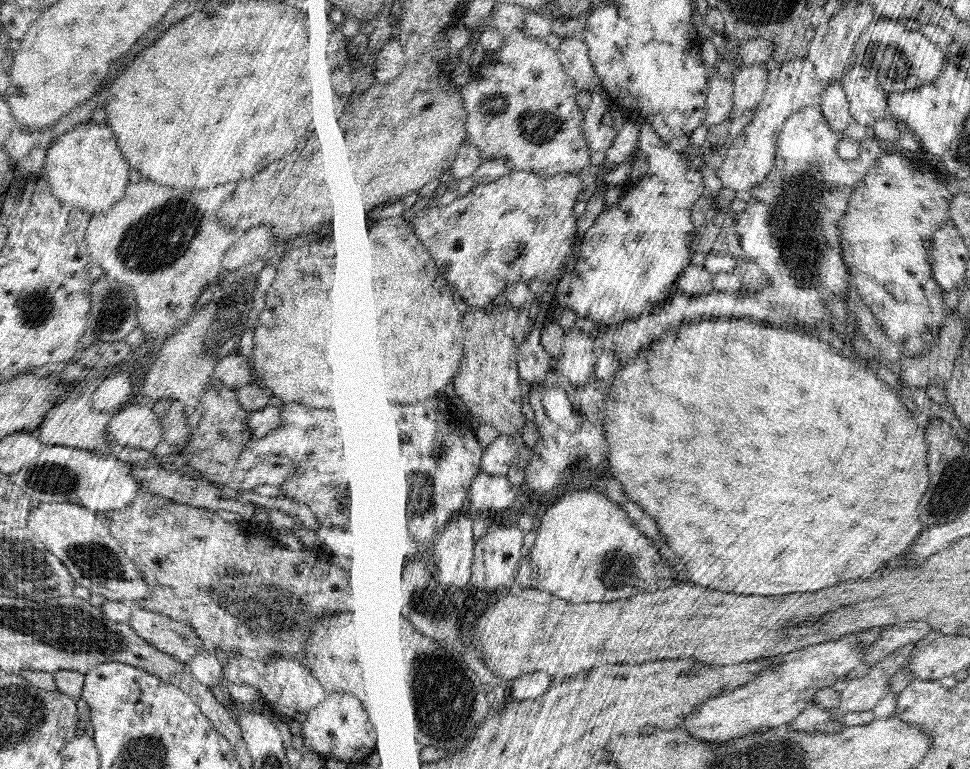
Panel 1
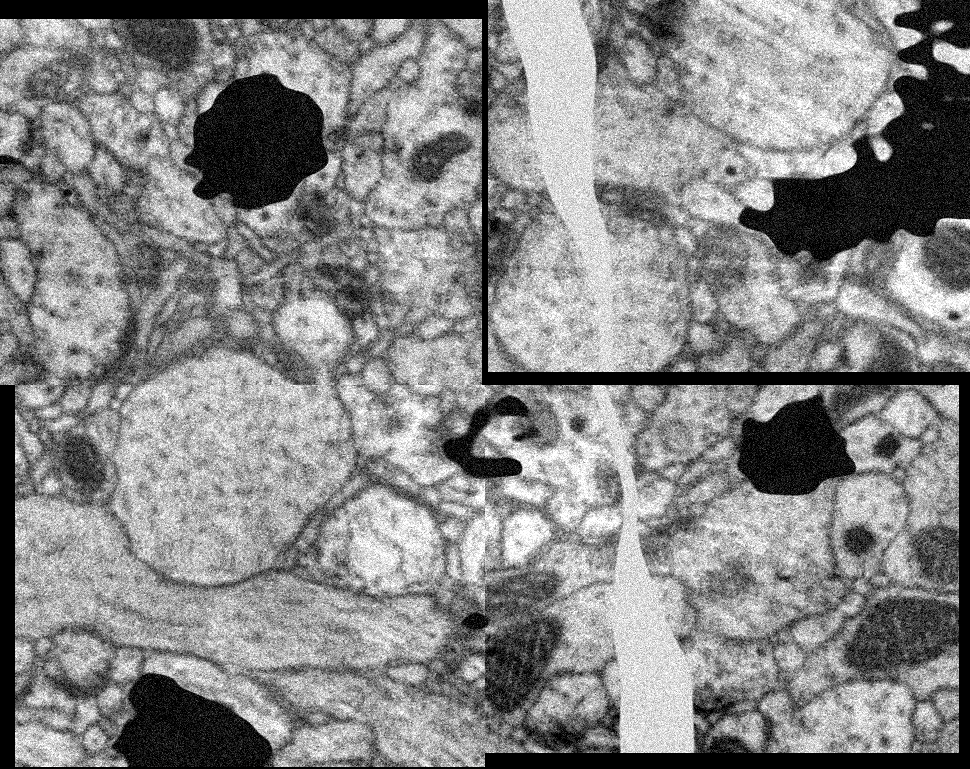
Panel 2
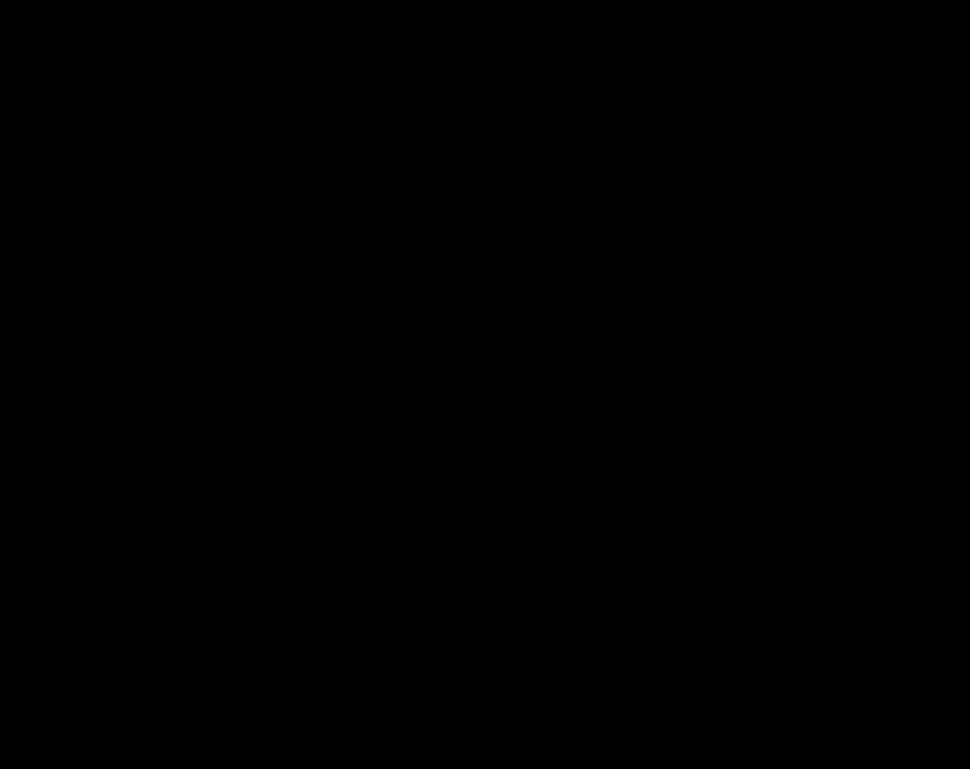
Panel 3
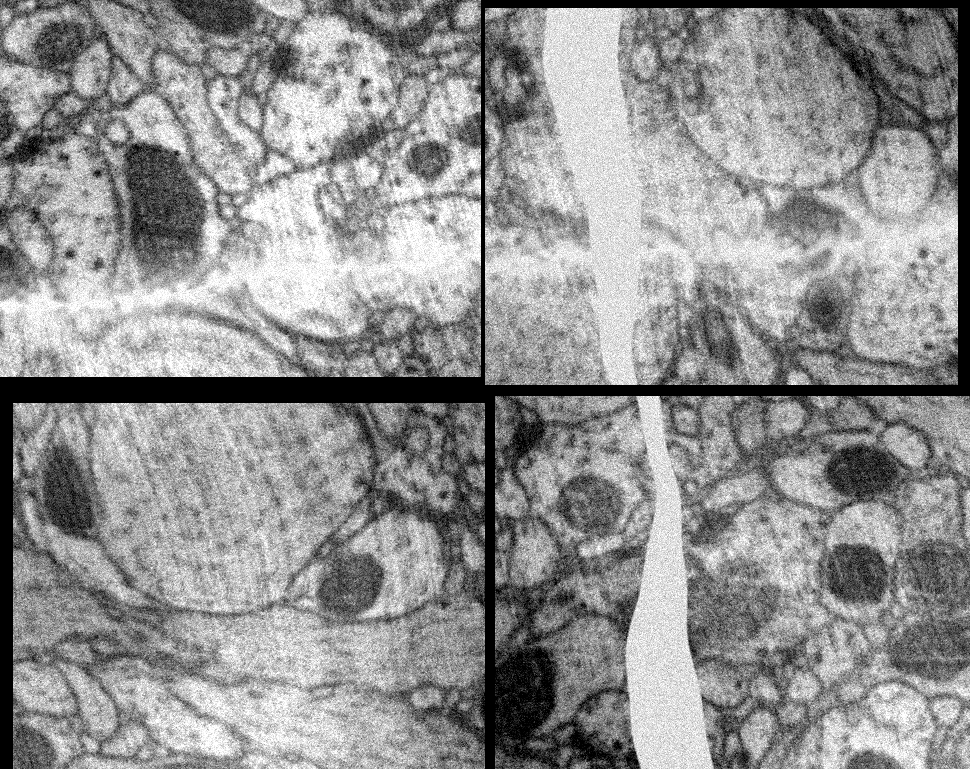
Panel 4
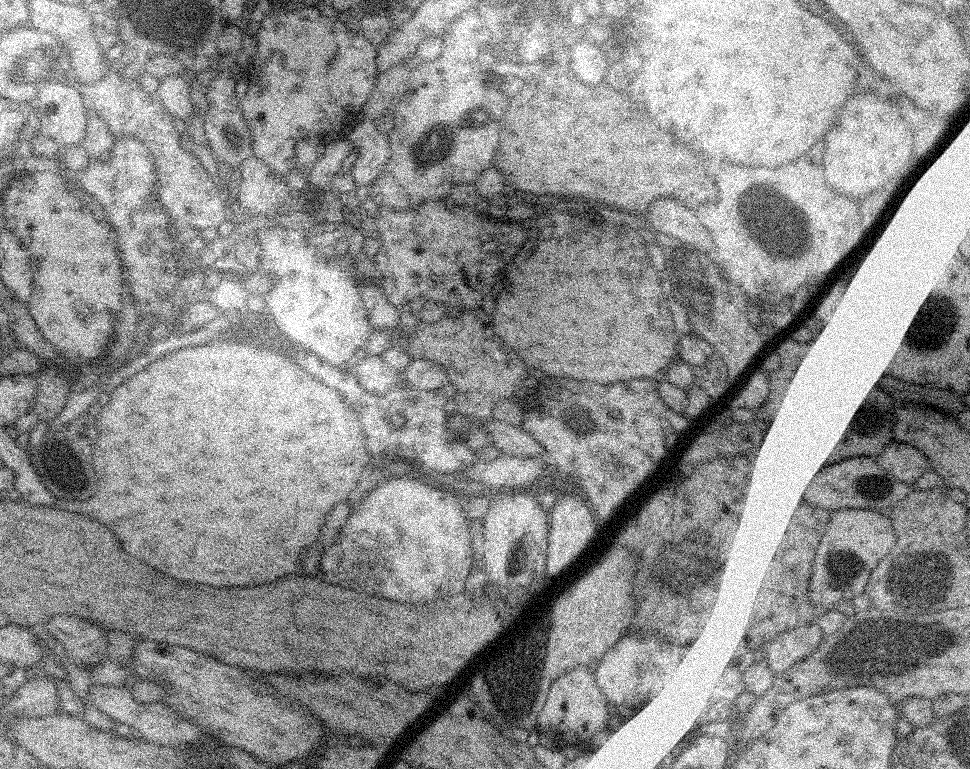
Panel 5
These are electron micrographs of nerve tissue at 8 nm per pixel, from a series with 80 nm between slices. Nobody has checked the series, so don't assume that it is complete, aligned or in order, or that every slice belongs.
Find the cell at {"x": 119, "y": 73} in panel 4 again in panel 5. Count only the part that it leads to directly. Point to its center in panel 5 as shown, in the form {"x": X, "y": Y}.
{"x": 99, "y": 146}

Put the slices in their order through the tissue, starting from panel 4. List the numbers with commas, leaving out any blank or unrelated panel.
4, 1, 5, 2

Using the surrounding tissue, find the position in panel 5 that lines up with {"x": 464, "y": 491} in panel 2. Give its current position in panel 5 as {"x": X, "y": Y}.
{"x": 482, "y": 471}

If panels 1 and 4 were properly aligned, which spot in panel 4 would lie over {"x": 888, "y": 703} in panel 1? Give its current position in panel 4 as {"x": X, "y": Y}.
{"x": 80, "y": 734}

